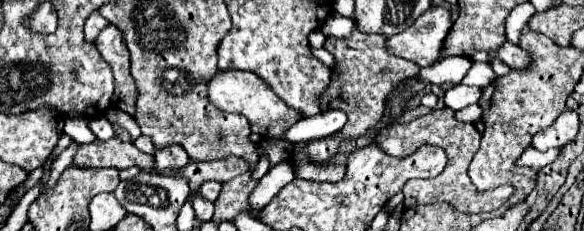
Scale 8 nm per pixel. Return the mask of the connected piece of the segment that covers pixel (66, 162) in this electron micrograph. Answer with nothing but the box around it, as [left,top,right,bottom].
[46,142,80,188]

